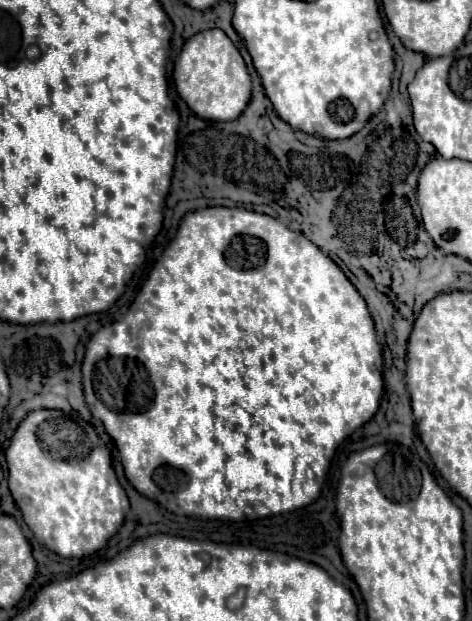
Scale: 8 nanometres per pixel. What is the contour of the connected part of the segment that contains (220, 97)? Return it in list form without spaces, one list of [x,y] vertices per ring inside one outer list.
[[[219,28],[203,30],[185,42],[181,54],[175,60],[173,80],[179,96],[187,102],[187,106],[197,116],[215,122],[235,120],[245,110],[253,90],[251,76],[245,68],[241,52]]]

